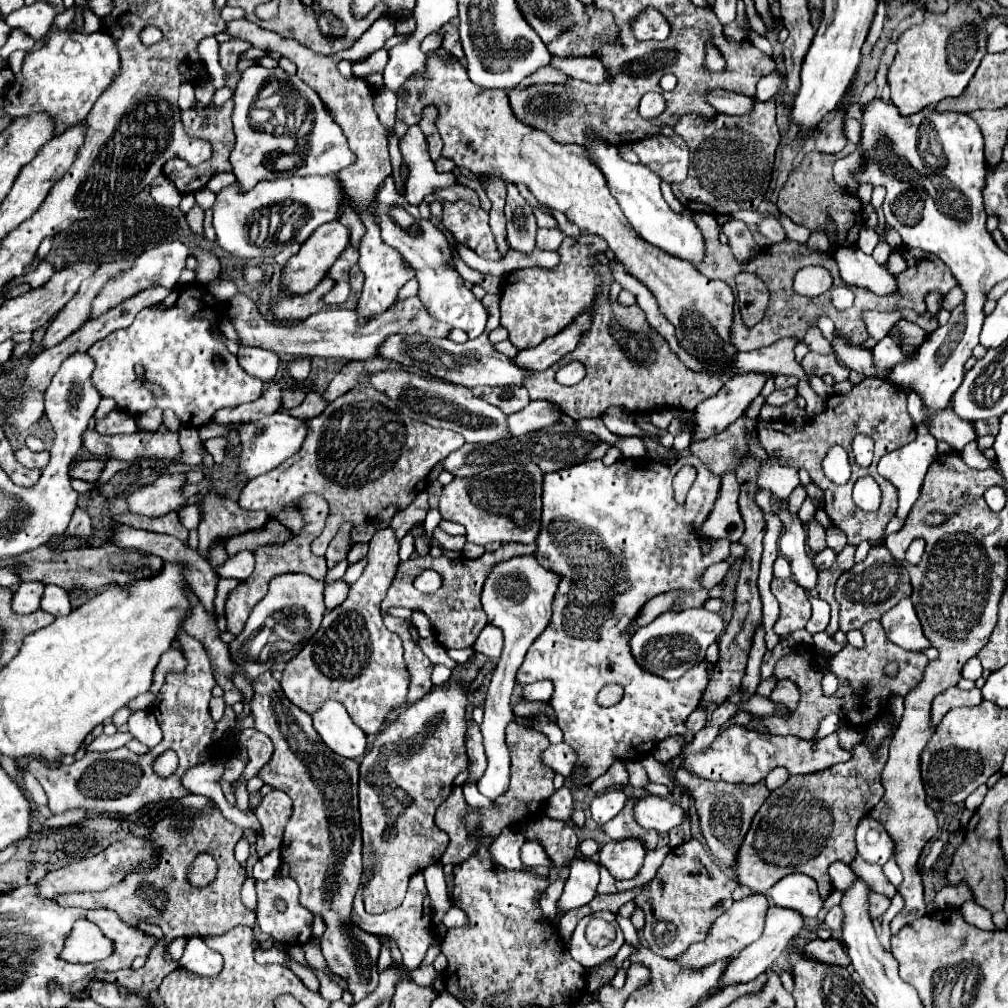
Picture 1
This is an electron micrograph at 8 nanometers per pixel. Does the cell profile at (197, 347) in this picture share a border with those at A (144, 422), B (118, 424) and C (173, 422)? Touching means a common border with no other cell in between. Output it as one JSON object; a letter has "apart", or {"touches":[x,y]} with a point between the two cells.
{"A":{"touches":[147,409]},"B":{"touches":[125,411]},"C":{"touches":[176,415]}}

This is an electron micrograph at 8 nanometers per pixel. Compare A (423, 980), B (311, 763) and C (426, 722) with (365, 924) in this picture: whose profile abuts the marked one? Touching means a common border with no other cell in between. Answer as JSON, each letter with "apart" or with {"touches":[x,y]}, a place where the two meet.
{"A":{"touches":[415,967]},"B":{"touches":[351,909]},"C":{"touches":[388,910]}}

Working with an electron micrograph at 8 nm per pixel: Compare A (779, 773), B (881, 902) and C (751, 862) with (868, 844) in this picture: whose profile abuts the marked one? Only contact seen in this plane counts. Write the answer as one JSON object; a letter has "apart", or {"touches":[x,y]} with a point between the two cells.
{"A":"apart","B":"apart","C":{"touches":[855,831]}}

